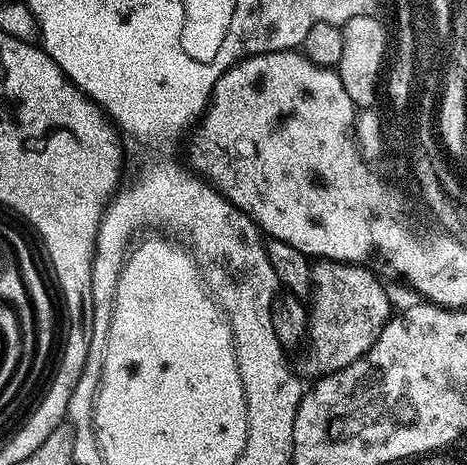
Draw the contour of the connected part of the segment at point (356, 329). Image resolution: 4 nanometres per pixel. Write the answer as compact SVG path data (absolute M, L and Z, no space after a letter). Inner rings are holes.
M319 260L314 263L312 271L313 281L313 303L309 310L309 346L315 349L315 358L319 363L315 366L315 374L322 376L325 374L332 374L338 370L344 370L346 366L352 366L361 356L365 356L365 352L369 352L369 348L373 348L373 344L377 344L377 340L381 336L381 332L385 328L385 324L393 316L393 309L391 310L391 298L387 295L387 290L382 286L380 275L374 269L368 268L363 264L346 264L343 262L329 262L326 260Z

